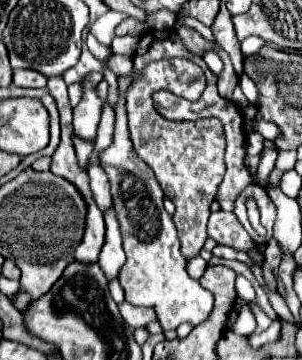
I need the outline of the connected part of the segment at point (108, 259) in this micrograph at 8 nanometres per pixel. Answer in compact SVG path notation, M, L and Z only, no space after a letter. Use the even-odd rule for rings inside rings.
M109 208L105 210L105 244L99 252L99 264L103 266L103 272L107 274L109 280L117 278L123 262L125 262L125 254L121 248L121 232L119 232L119 222L115 216L115 210Z

